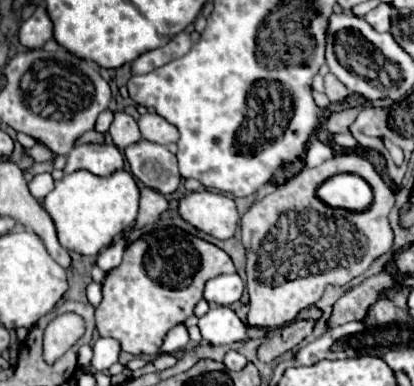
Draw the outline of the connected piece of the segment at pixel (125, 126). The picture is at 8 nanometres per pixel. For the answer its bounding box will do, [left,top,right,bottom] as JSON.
[109,111,141,151]

